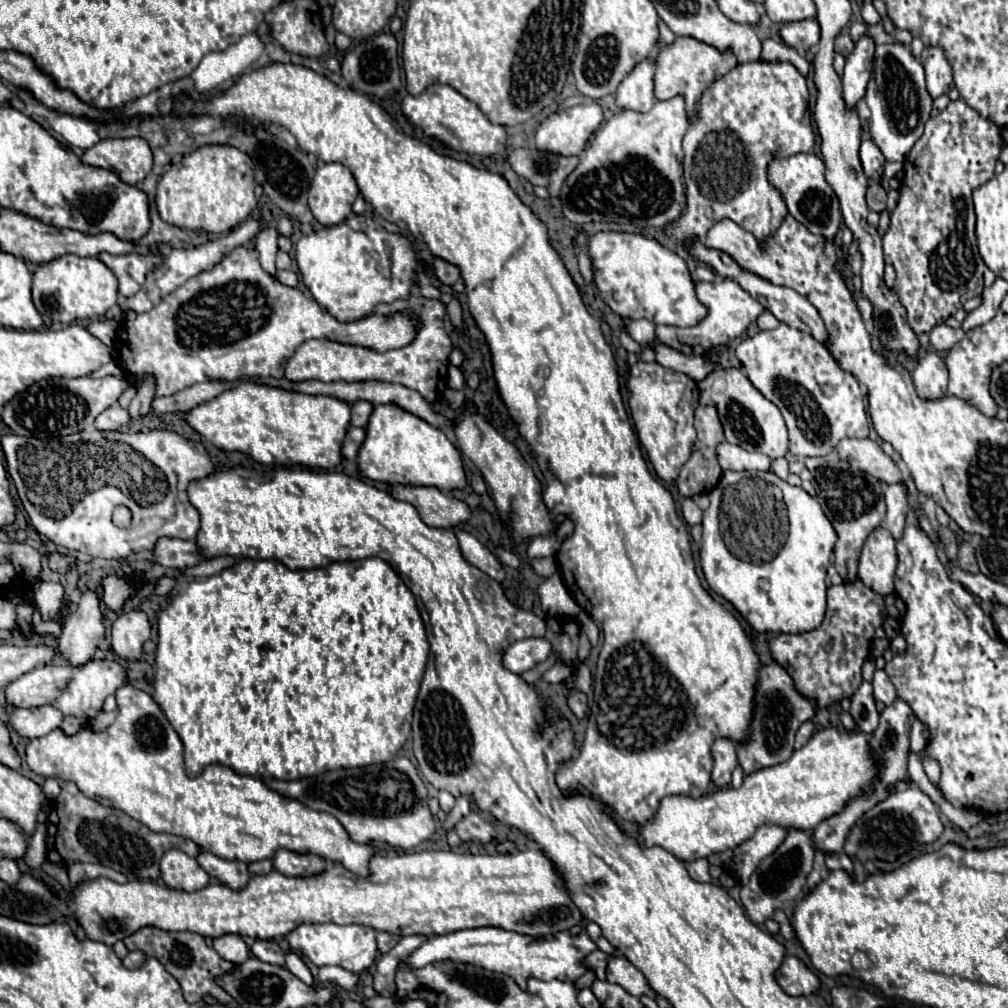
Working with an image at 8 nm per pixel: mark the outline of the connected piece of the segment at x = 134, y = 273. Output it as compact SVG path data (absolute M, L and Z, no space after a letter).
M101 252L97 258L117 276L119 292L123 296L133 296L135 292L139 292L139 288L145 282L147 272L151 272L159 262L157 254L151 254L151 256L143 256L143 254L113 256L113 254Z

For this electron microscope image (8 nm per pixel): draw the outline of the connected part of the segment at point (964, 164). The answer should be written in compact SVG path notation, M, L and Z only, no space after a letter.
M959 98L951 100L943 112L927 120L923 136L915 142L903 164L905 176L899 188L897 208L891 212L891 226L883 236L883 252L885 264L895 268L895 292L907 310L907 322L915 334L931 332L933 326L953 316L967 298L975 298L983 292L985 262L977 250L971 192L973 186L981 186L993 178L1001 150L1003 140L999 126L979 116L979 112L975 112L963 98Z

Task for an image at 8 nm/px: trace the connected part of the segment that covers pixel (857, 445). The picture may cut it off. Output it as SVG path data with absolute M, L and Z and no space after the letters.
M869 438L841 440L837 454L843 460L847 460L851 464L851 468L859 468L885 484L905 482L905 476L903 476L901 468L895 464L895 460L889 454L885 454L883 448Z

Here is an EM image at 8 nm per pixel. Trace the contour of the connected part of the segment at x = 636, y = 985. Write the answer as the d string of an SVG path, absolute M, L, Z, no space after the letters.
M613 956L613 958L607 962L605 974L607 974L607 982L623 986L623 988L625 988L629 994L633 994L633 996L647 994L647 996L655 998L655 992L649 988L645 976L643 976L625 956Z

